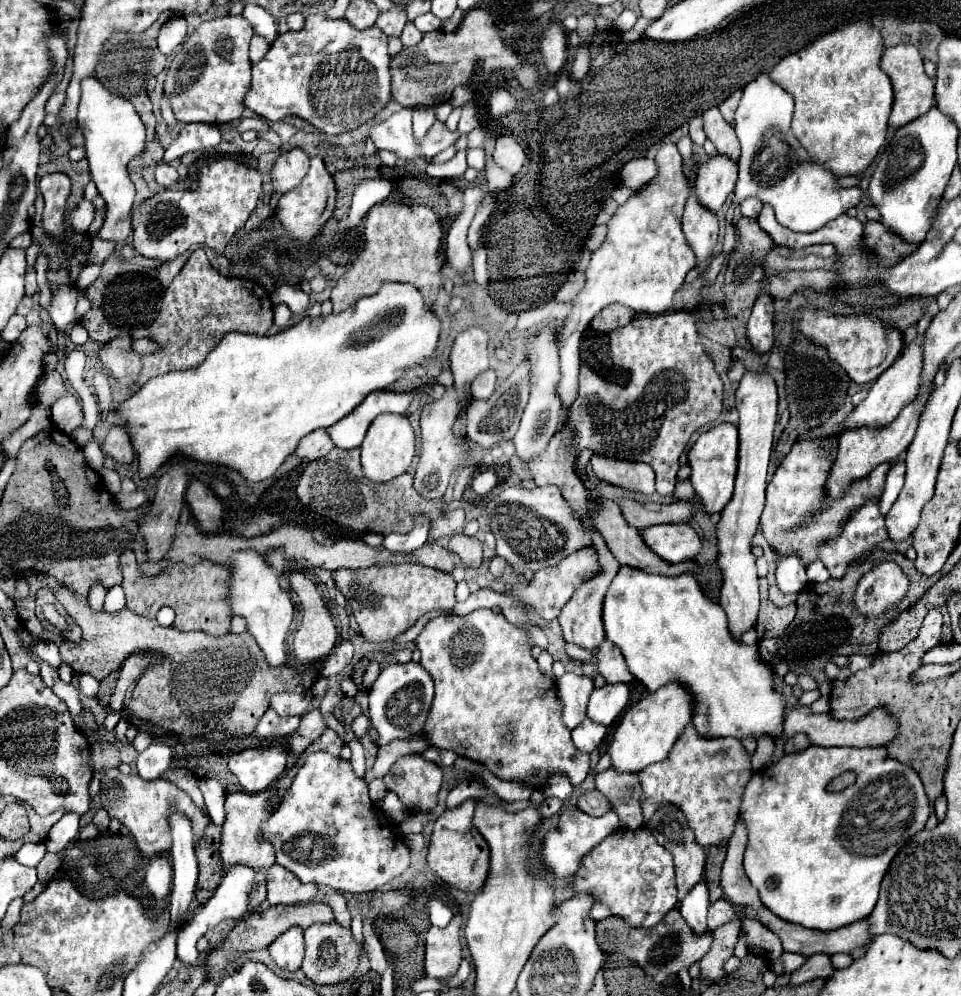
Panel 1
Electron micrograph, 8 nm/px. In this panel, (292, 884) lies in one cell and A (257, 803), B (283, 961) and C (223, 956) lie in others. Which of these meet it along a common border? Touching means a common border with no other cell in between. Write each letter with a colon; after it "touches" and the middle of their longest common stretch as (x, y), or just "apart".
A: touches (265, 882)
B: apart
C: touches (289, 905)

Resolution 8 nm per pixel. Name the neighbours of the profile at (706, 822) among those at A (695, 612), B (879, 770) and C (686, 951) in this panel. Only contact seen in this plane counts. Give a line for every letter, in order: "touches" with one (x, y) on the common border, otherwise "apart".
A: touches (713, 737)
B: touches (743, 794)
C: apart

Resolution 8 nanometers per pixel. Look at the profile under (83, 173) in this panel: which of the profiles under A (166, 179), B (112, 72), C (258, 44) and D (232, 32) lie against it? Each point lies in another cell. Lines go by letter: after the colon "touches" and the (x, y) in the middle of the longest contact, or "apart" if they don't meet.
A: apart
B: apart
C: apart
D: apart

